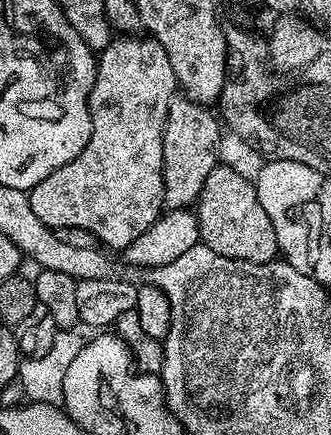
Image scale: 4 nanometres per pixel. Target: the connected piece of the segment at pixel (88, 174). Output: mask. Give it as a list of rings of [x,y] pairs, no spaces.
[[[139,34],[120,35],[118,38],[112,39],[108,48],[102,49],[98,53],[95,81],[93,82],[93,90],[89,94],[89,110],[91,111],[91,137],[89,142],[85,146],[85,150],[81,150],[81,154],[77,154],[77,158],[73,158],[73,162],[65,162],[65,166],[61,166],[61,170],[53,170],[53,174],[49,174],[49,178],[45,178],[45,182],[41,182],[36,188],[32,188],[29,193],[33,214],[37,214],[37,218],[41,218],[41,222],[45,222],[47,228],[89,230],[89,234],[93,234],[100,245],[108,244],[108,246],[103,245],[108,249],[122,250],[127,248],[129,242],[133,242],[133,238],[141,238],[141,234],[145,234],[145,230],[149,230],[149,226],[153,226],[155,219],[164,211],[163,127],[165,126],[165,118],[169,114],[169,102],[177,95],[177,85],[173,74],[173,66],[169,66],[169,54],[165,54],[165,50],[155,39],[146,38],[147,40],[142,40],[141,37],[142,35]]]

